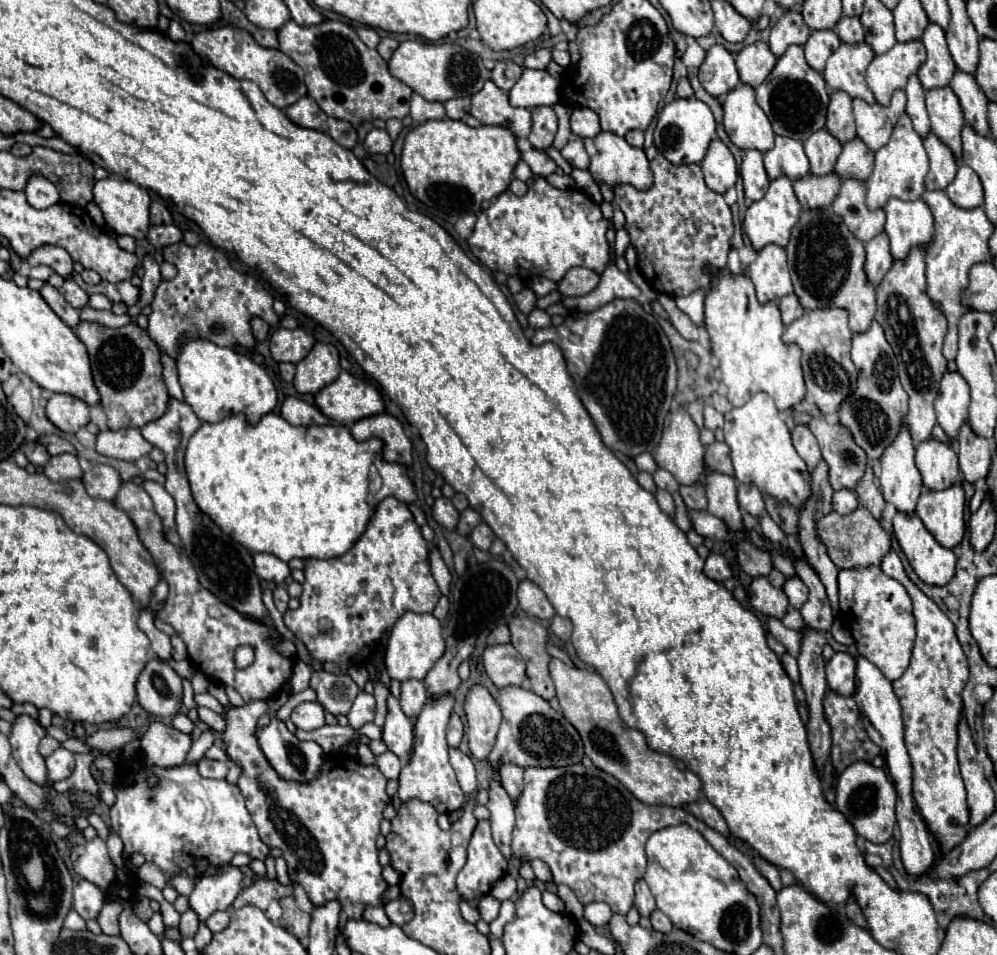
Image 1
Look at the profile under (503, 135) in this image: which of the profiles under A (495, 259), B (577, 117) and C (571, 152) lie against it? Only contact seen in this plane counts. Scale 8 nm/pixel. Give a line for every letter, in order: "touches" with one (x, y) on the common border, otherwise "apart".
A: touches (492, 199)
B: apart
C: apart

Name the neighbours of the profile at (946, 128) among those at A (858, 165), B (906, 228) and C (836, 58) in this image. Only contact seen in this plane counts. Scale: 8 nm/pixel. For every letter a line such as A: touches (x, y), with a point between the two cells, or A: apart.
A: apart
B: apart
C: apart

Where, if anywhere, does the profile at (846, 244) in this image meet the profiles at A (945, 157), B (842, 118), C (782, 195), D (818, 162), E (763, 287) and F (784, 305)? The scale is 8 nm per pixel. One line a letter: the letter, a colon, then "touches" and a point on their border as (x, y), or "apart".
A: apart
B: apart
C: touches (792, 228)
D: apart
E: touches (788, 269)
F: touches (798, 300)

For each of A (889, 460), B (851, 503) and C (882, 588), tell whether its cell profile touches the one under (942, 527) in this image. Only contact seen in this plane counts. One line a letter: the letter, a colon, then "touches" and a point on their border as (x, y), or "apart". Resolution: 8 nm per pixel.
A: touches (917, 501)
B: apart
C: apart

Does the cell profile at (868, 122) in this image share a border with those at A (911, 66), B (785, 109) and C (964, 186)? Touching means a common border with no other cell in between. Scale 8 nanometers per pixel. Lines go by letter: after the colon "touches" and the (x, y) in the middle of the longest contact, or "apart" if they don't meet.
A: touches (890, 98)
B: apart
C: apart

